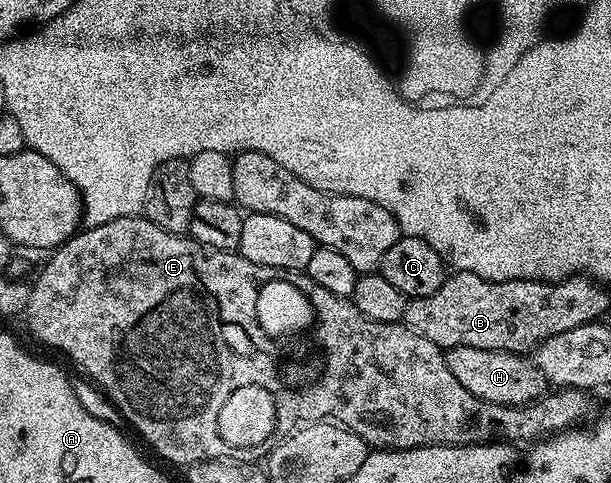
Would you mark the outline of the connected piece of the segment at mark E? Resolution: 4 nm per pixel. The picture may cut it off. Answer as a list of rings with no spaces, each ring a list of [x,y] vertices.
[[[141,214],[139,216],[127,216],[126,218],[114,218],[114,222],[102,222],[102,226],[94,226],[93,228],[85,227],[83,230],[77,231],[76,235],[71,236],[65,244],[60,245],[51,253],[52,256],[44,264],[44,269],[40,272],[40,277],[37,280],[31,281],[32,289],[30,290],[30,302],[28,303],[28,311],[26,313],[26,321],[28,320],[28,328],[45,344],[48,348],[57,348],[60,352],[65,352],[98,387],[104,388],[106,395],[112,399],[112,404],[133,424],[134,427],[140,431],[140,436],[161,456],[164,460],[169,460],[172,464],[181,464],[187,466],[189,464],[197,464],[203,460],[223,460],[229,455],[230,449],[226,442],[220,440],[218,432],[218,412],[222,409],[222,404],[226,402],[226,398],[230,397],[232,388],[236,388],[236,384],[248,384],[248,380],[256,380],[256,384],[268,384],[268,388],[272,388],[272,392],[276,392],[276,404],[280,404],[280,411],[278,412],[277,424],[284,420],[284,424],[288,424],[288,372],[276,372],[276,368],[272,368],[272,356],[276,356],[276,360],[288,360],[288,356],[308,356],[308,416],[304,416],[304,412],[300,412],[300,426],[310,424],[313,422],[339,422],[343,427],[349,428],[354,434],[358,434],[362,439],[367,442],[373,449],[376,450],[391,450],[394,448],[421,448],[427,444],[490,444],[493,442],[517,442],[516,440],[528,440],[527,442],[536,442],[541,438],[547,438],[555,433],[563,432],[566,428],[575,428],[583,425],[585,421],[593,415],[592,400],[587,391],[583,388],[561,388],[553,391],[551,394],[545,394],[536,400],[533,404],[527,405],[523,408],[503,408],[501,404],[491,404],[482,398],[478,398],[474,394],[470,394],[470,390],[466,390],[462,386],[462,382],[458,382],[458,378],[454,378],[454,374],[450,374],[450,366],[446,366],[444,361],[444,352],[434,342],[430,342],[430,338],[422,338],[422,334],[414,334],[414,330],[410,330],[402,322],[398,324],[387,324],[386,322],[374,322],[370,318],[366,318],[366,314],[362,314],[362,310],[358,310],[358,306],[352,304],[351,299],[347,296],[339,296],[338,294],[330,294],[330,290],[325,290],[323,286],[318,286],[318,282],[314,282],[307,274],[300,274],[295,277],[294,283],[308,296],[308,300],[312,303],[312,308],[315,312],[315,321],[312,324],[310,331],[307,334],[301,335],[299,338],[293,339],[293,344],[280,344],[284,342],[277,342],[273,337],[264,332],[262,326],[259,325],[258,318],[255,314],[255,303],[258,300],[258,294],[261,284],[269,279],[269,269],[258,266],[254,262],[250,262],[246,257],[237,254],[236,252],[223,252],[217,248],[205,248],[197,240],[189,238],[187,235],[178,232],[167,232],[148,219],[147,216]]]

